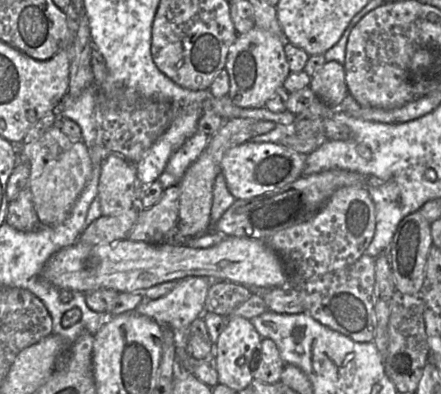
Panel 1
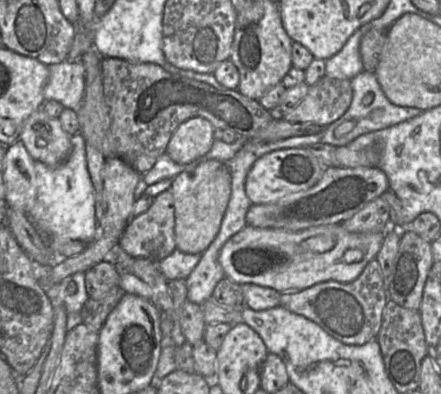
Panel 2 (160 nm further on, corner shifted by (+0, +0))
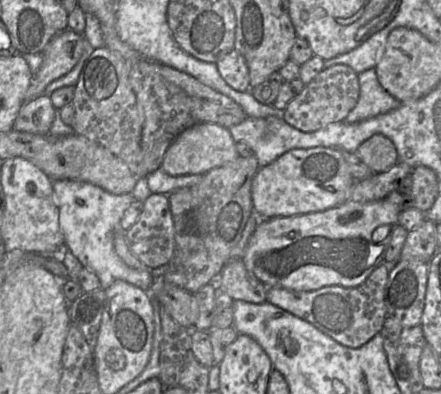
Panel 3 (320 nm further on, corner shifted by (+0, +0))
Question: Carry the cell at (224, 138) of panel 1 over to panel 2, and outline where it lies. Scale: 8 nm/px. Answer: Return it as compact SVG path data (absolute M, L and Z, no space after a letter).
M210 159L173 178L174 236L178 250L202 254L217 235L231 194L231 176L225 163Z

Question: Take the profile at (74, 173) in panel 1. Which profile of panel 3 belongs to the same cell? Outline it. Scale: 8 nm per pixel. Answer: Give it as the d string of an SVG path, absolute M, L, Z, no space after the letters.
M46 94L26 101L19 111L13 129L38 135L49 133L57 109Z

